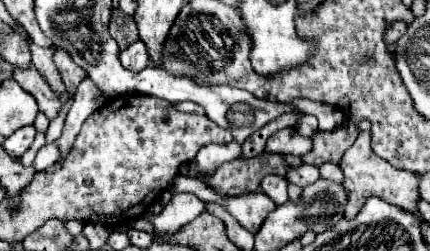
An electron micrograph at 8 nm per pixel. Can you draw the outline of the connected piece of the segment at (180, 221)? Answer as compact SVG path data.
M180 192L172 194L164 210L156 216L148 216L148 220L154 224L154 230L158 234L164 234L164 232L174 232L184 224L192 222L200 212L204 212L204 202L190 192Z

